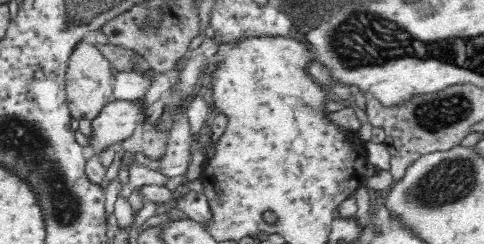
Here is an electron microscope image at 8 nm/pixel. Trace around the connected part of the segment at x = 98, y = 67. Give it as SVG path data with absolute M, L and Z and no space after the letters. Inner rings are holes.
M85 40L72 49L66 69L66 99L68 107L75 119L87 117L95 119L105 105L114 101L111 62L100 52L97 44L89 44Z

